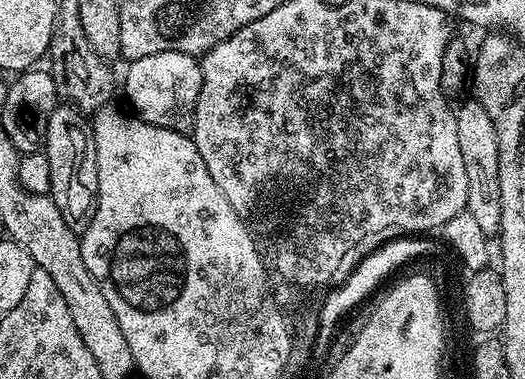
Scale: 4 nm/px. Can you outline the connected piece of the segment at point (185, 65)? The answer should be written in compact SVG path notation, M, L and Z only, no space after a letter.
M158 51L158 55L142 55L142 59L127 62L128 70L122 77L122 93L128 96L131 108L143 121L154 123L158 127L166 127L170 131L191 134L196 118L198 95L202 91L202 71L200 61L191 53L182 51Z

